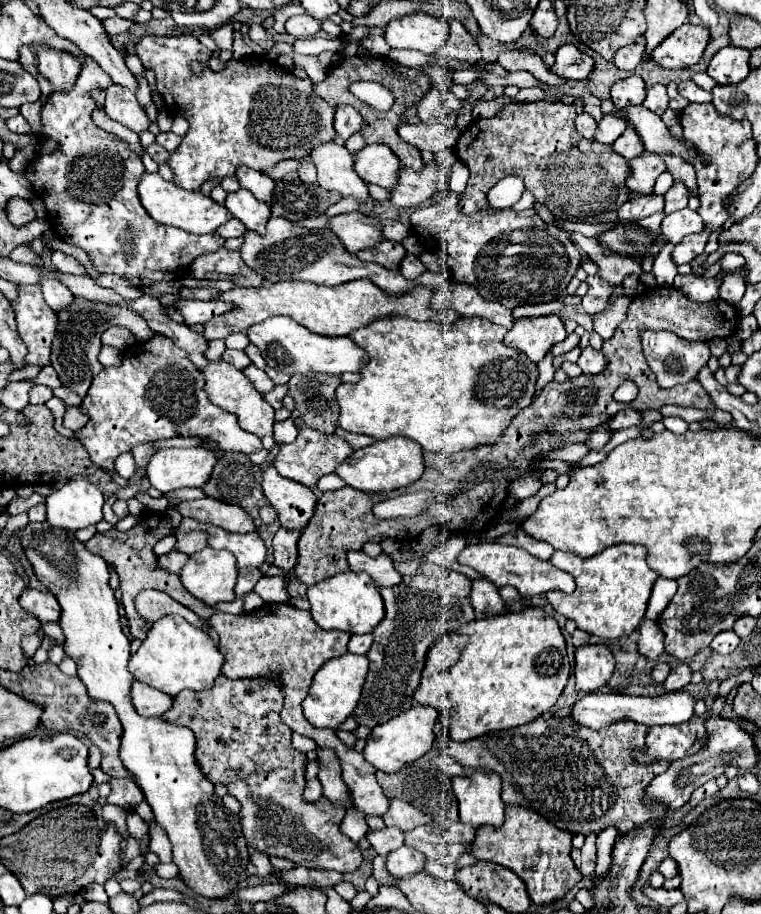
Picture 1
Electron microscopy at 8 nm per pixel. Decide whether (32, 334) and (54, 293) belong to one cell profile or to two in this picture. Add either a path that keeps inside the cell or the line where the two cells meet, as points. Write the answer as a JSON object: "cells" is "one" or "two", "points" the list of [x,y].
{"cells":"two","points":[[40,285],[42,286],[43,296],[45,297],[45,302],[47,303],[47,306],[49,306],[51,310],[54,310],[58,314]]}

